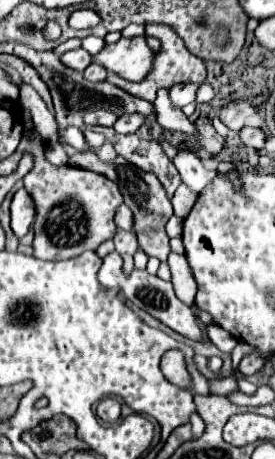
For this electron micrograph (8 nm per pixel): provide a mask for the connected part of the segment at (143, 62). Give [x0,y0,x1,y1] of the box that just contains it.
[92,37,154,81]

